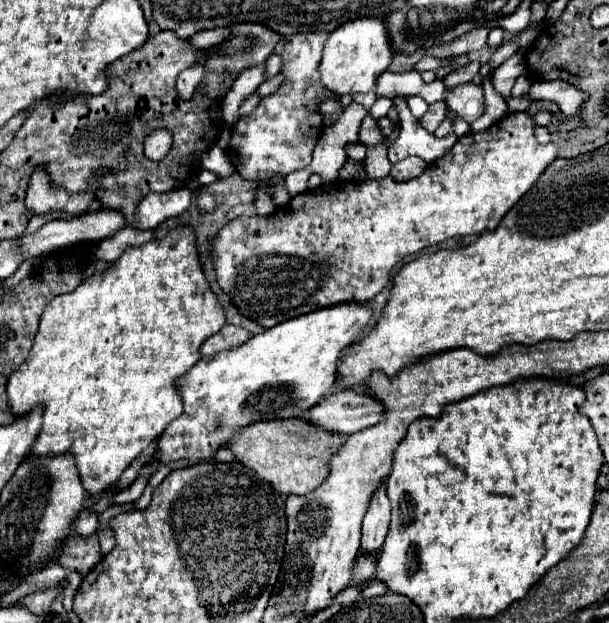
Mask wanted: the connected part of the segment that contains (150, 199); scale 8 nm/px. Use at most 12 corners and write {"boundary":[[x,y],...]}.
{"boundary":[[190,189],[148,193],[136,205],[138,229],[154,229],[190,205]]}

